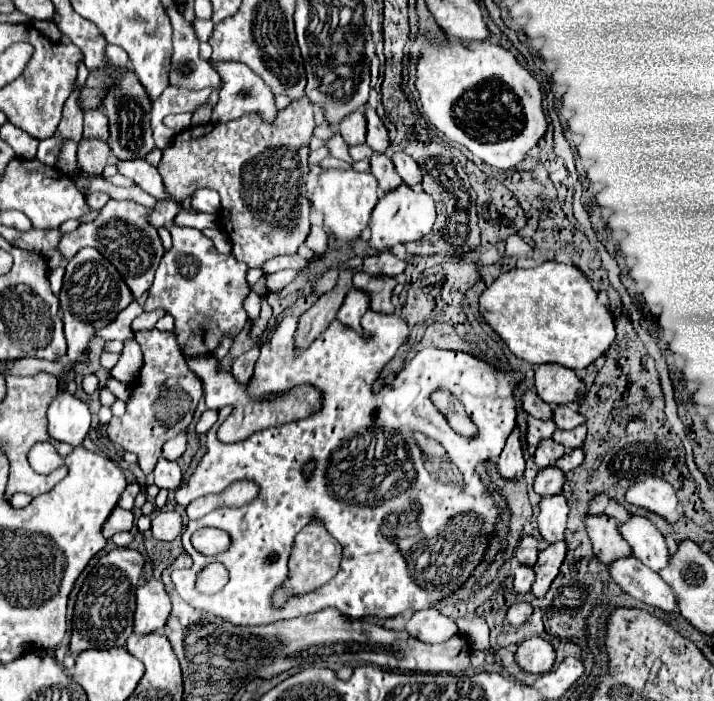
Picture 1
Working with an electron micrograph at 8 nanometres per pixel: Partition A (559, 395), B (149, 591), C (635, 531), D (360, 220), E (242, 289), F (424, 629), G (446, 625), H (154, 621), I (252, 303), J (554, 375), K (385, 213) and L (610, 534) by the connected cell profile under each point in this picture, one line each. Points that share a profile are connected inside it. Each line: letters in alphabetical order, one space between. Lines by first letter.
A J
B H
C
D
E
F G
I
K
L

